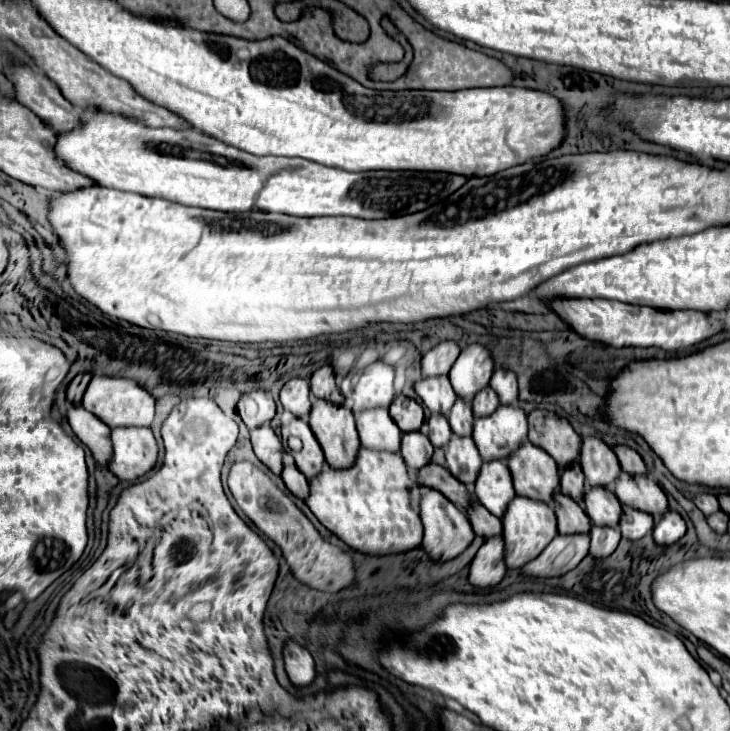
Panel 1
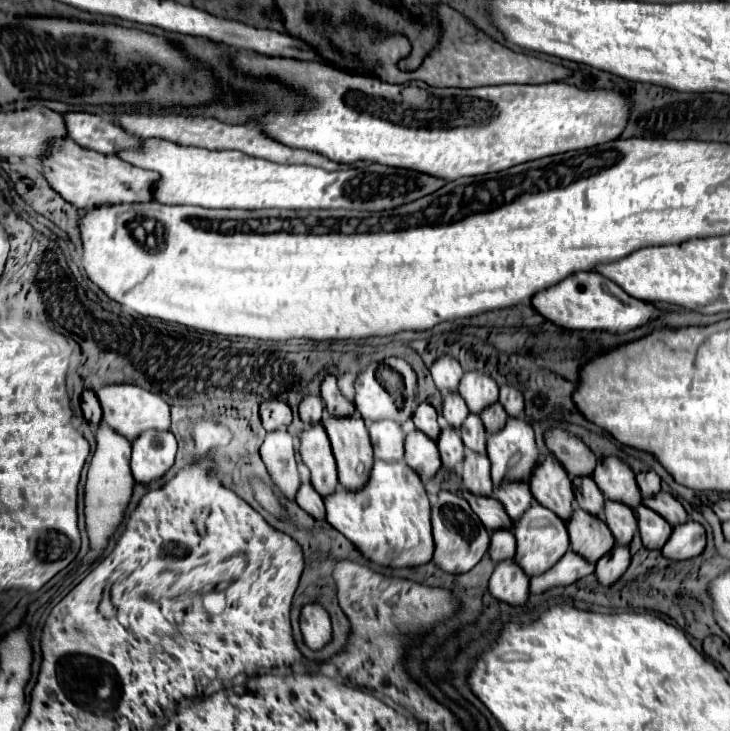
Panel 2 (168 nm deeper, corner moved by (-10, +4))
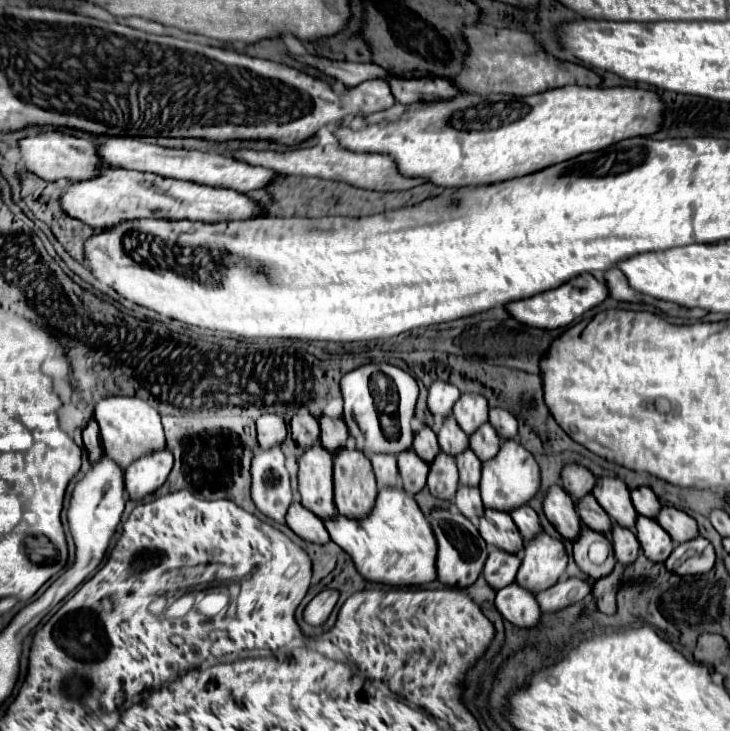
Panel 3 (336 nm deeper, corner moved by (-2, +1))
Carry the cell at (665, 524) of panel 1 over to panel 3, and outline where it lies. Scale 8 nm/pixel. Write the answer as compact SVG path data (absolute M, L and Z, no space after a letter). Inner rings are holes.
M698 536L694 540L688 540L688 542L682 542L678 544L670 558L666 558L666 568L672 570L674 574L702 574L702 572L708 572L712 566L714 566L714 548L712 544Z

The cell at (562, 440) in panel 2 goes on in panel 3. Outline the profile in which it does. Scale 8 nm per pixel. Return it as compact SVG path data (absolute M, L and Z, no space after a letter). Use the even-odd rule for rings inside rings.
M568 464L562 470L562 488L570 494L570 498L576 502L582 496L590 494L594 486L594 474L580 466L580 464Z

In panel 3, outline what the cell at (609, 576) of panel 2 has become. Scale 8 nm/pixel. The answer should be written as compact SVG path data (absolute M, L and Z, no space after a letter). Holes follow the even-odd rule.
M616 562L614 570L608 576L598 578L594 582L592 598L596 600L596 606L600 612L604 612L604 614L616 612L616 590L620 586L620 578L622 578L622 566Z

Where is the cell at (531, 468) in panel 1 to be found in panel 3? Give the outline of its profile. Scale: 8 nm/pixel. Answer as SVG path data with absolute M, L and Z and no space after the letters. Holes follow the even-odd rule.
M554 484L548 488L544 502L542 502L544 514L550 520L550 524L566 538L574 540L578 538L578 530L582 528L582 520L576 512L574 500L562 490L562 486Z

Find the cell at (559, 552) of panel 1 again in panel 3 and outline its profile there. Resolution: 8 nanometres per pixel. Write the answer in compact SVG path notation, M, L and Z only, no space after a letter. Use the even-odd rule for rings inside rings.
M562 576L554 586L538 592L536 602L540 604L542 612L556 612L560 608L566 608L582 600L588 594L590 594L590 584L586 580Z

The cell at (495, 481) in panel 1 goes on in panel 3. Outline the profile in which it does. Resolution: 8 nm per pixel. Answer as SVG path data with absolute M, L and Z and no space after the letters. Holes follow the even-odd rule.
M528 504L510 510L510 516L516 522L516 526L518 526L518 530L522 532L524 538L530 538L530 536L534 536L534 534L538 534L542 530L538 514Z

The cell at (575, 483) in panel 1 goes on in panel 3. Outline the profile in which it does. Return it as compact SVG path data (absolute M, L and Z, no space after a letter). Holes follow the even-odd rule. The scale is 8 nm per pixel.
M586 494L584 498L580 498L576 502L576 506L578 506L578 516L584 526L588 526L596 532L602 532L602 534L610 532L612 522L610 522L608 514L602 510L602 506L598 506L598 502L594 502L592 494Z

